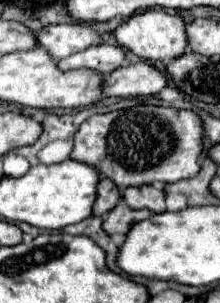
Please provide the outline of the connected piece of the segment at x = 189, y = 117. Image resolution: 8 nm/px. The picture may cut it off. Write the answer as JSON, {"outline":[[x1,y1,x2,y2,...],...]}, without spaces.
{"outline":[[139,104,87,118,73,136,69,158,97,168,103,178,113,180,121,190,127,186,153,184,155,180,173,184,183,178,193,178,199,172,201,136,203,124,195,112]]}

